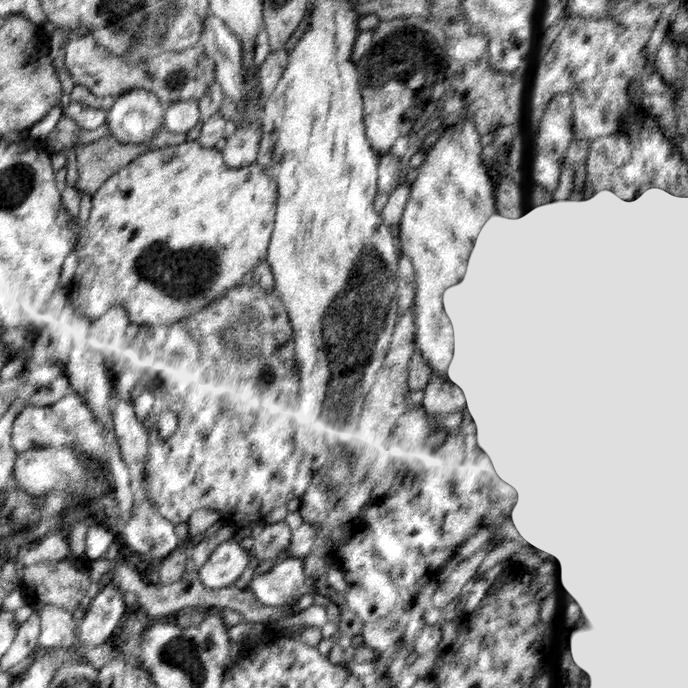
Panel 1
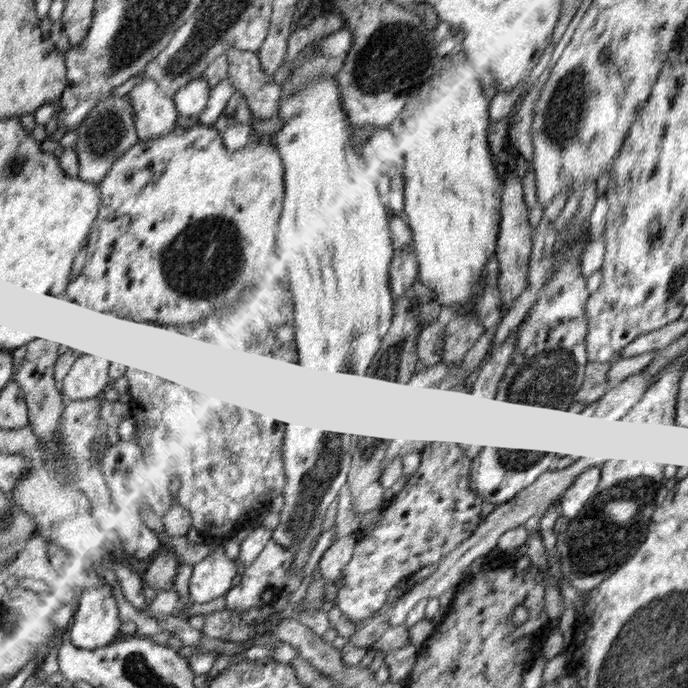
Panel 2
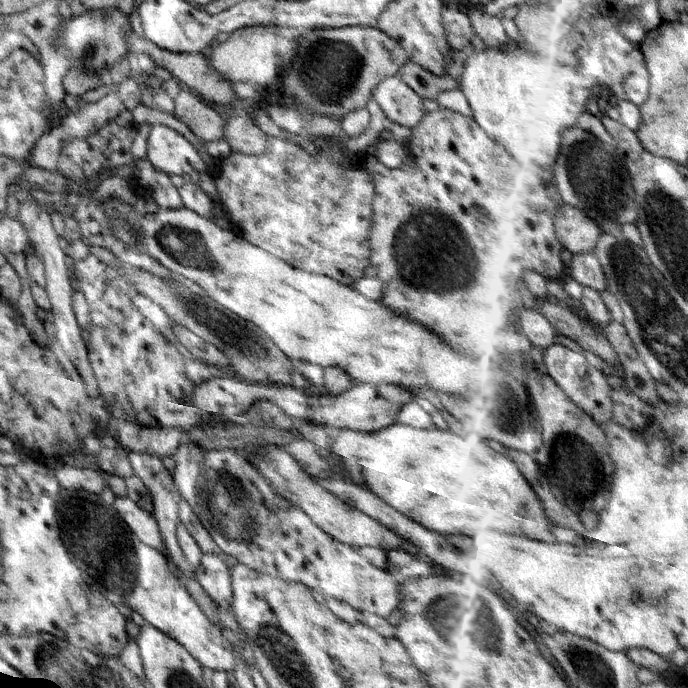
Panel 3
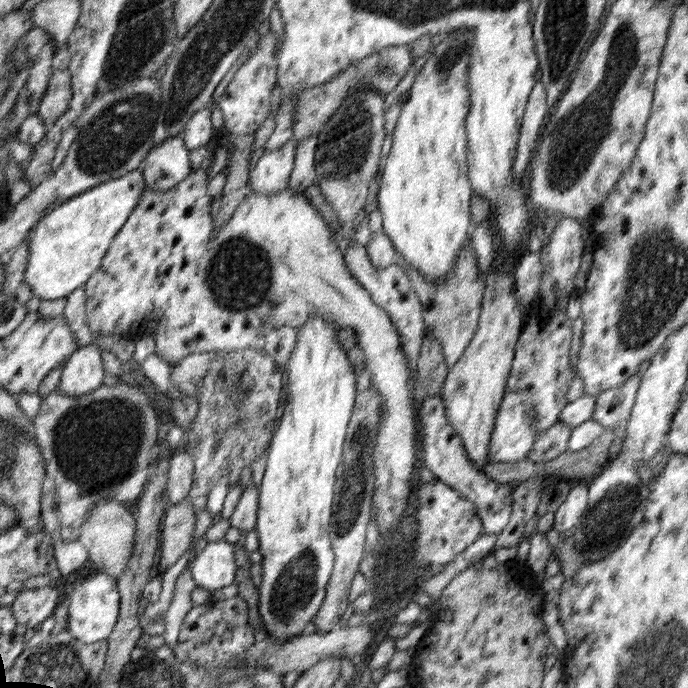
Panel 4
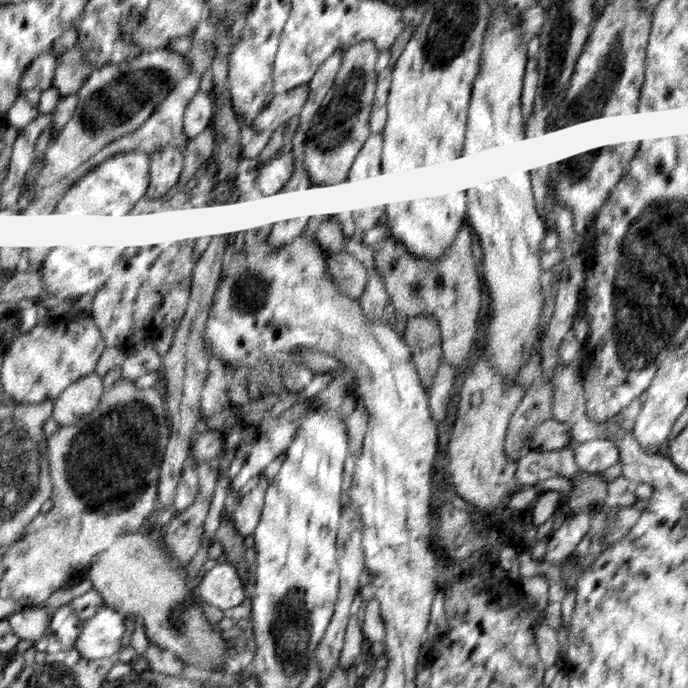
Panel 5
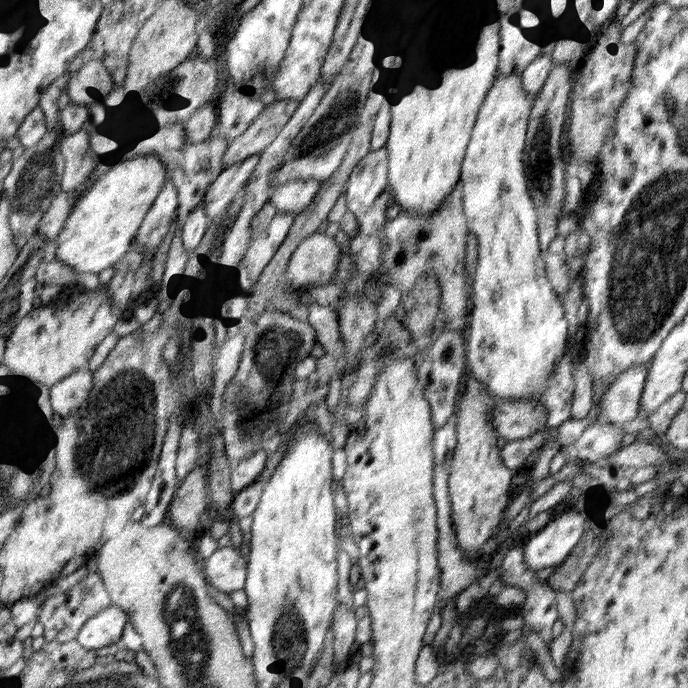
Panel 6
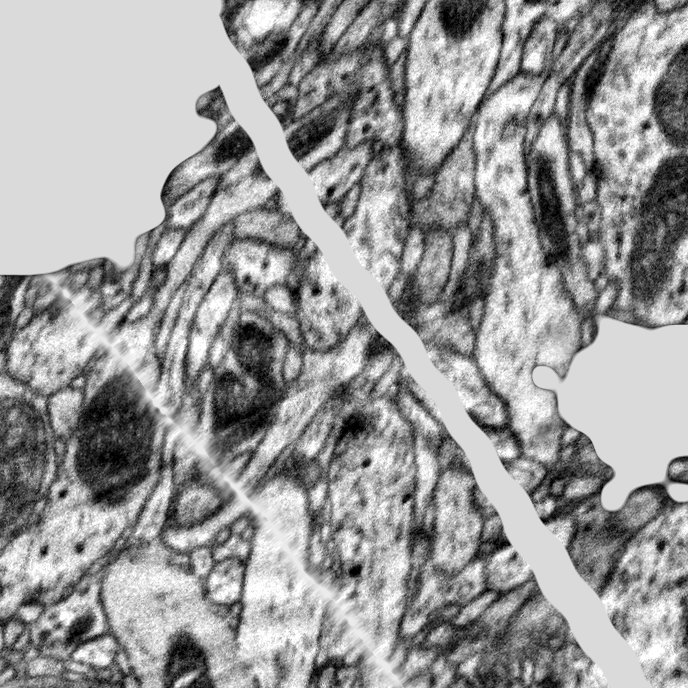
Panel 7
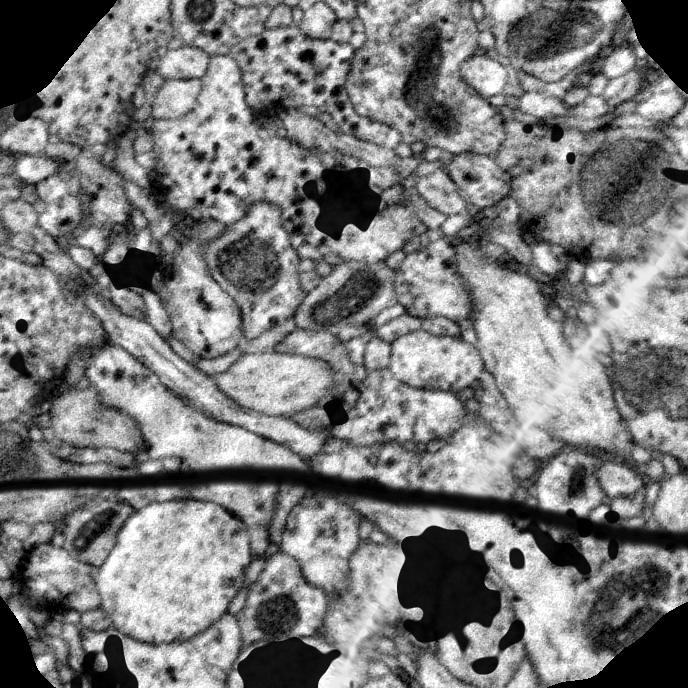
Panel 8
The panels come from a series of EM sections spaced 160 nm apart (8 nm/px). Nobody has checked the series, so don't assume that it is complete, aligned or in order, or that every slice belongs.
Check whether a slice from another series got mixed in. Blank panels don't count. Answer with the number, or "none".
8

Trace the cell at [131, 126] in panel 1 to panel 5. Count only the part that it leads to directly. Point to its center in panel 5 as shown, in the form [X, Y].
[166, 166]

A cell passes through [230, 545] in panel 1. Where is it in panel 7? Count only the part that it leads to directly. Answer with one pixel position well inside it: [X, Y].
[224, 585]

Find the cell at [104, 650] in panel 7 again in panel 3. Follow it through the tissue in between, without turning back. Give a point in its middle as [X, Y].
[181, 27]

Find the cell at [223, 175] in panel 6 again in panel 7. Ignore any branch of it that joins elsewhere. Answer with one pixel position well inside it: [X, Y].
[188, 209]

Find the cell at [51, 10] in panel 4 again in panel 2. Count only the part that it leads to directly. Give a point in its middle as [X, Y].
[78, 16]

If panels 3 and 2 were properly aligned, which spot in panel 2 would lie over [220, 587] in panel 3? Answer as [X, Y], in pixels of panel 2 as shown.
[618, 373]

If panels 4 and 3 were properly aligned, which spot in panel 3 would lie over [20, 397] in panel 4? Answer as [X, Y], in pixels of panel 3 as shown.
[390, 24]

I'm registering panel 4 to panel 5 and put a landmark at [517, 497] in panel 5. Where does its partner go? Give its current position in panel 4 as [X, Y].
[515, 483]

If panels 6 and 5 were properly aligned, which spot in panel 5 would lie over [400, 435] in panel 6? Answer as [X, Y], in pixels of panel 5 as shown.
[402, 451]

